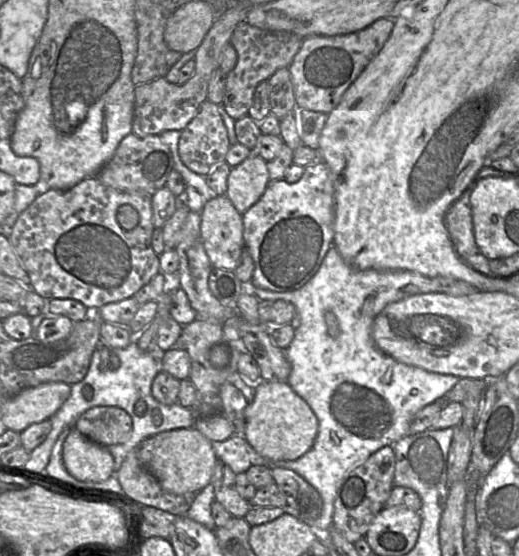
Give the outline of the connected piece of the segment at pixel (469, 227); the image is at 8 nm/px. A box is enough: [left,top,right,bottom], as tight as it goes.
[445,187,499,277]

